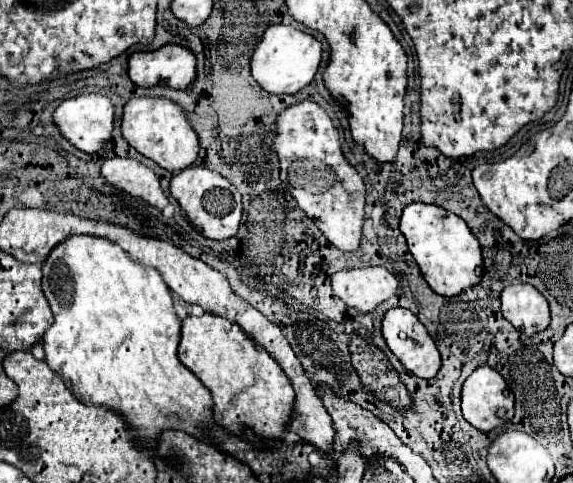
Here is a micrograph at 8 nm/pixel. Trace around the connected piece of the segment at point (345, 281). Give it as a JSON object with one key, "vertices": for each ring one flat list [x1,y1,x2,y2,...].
{"vertices":[[362,266,362,268,352,268,346,272,336,272,330,276,332,280,332,290,338,298,342,298,348,306,356,306,360,312,370,312,374,310,380,302,388,300,398,286,396,276,386,268,386,266]]}

